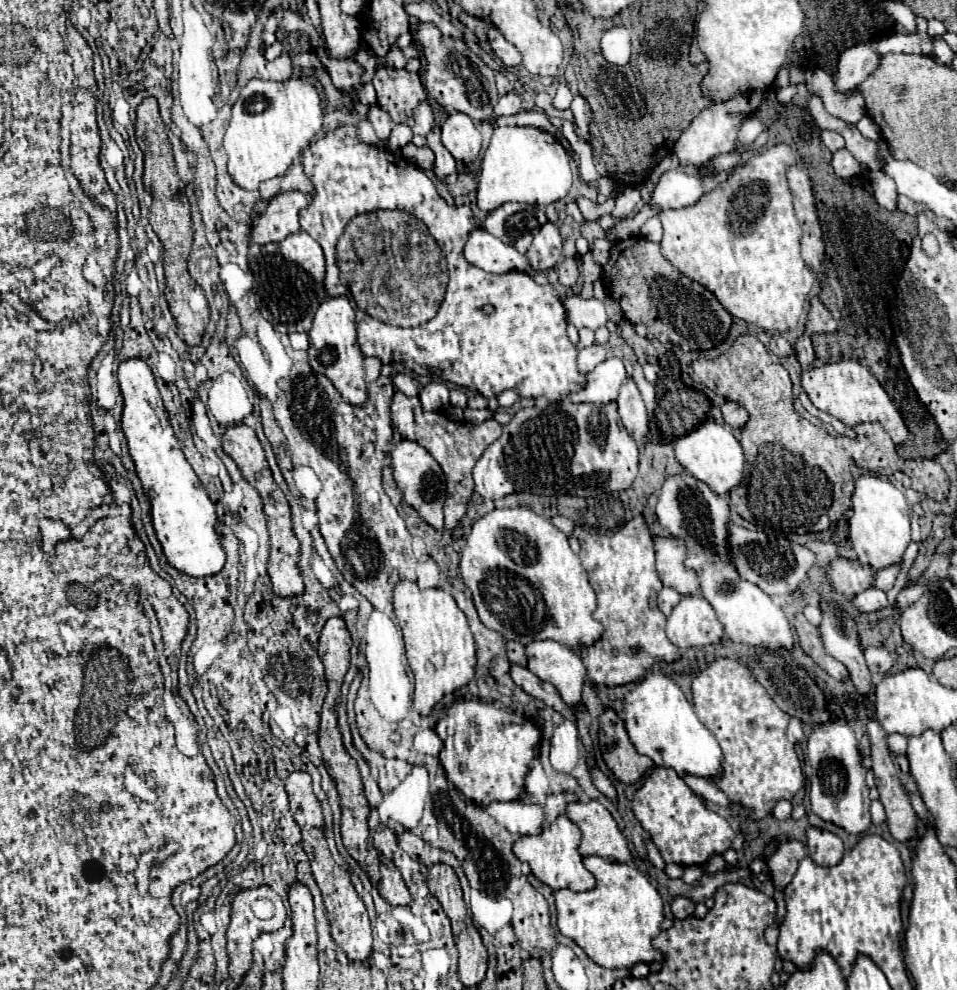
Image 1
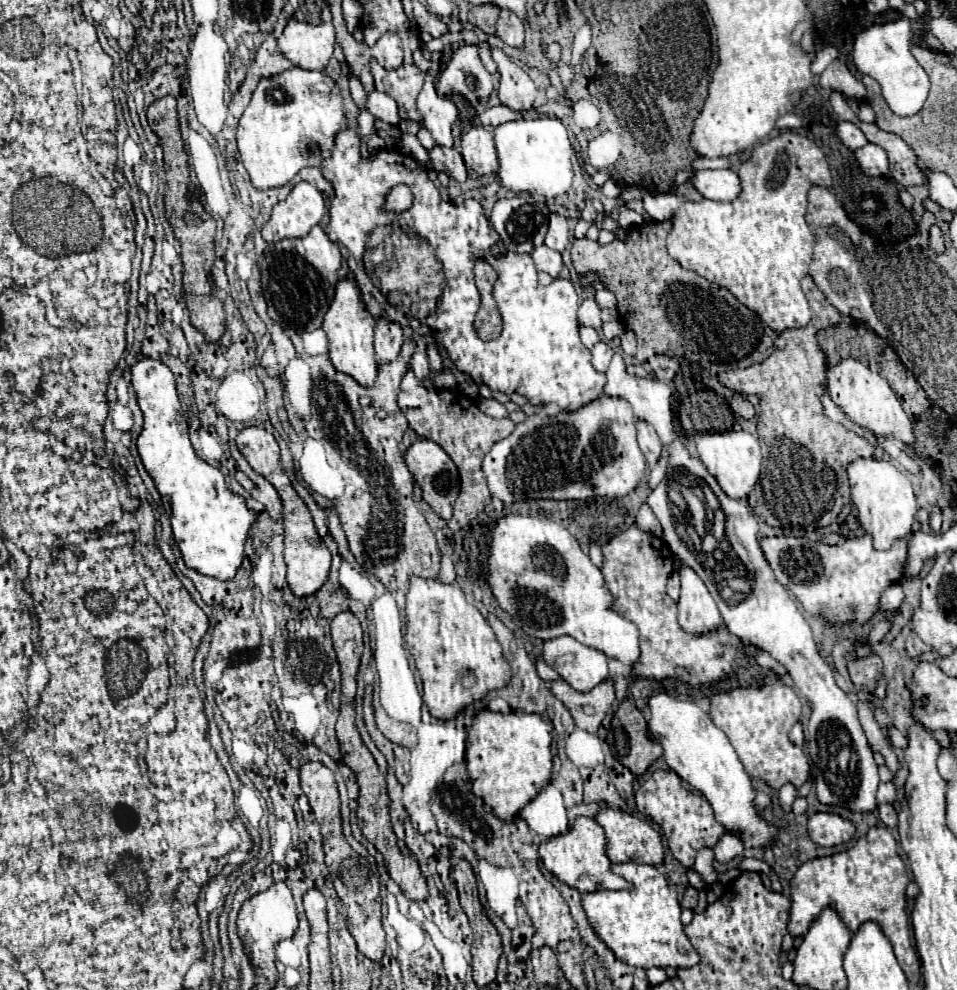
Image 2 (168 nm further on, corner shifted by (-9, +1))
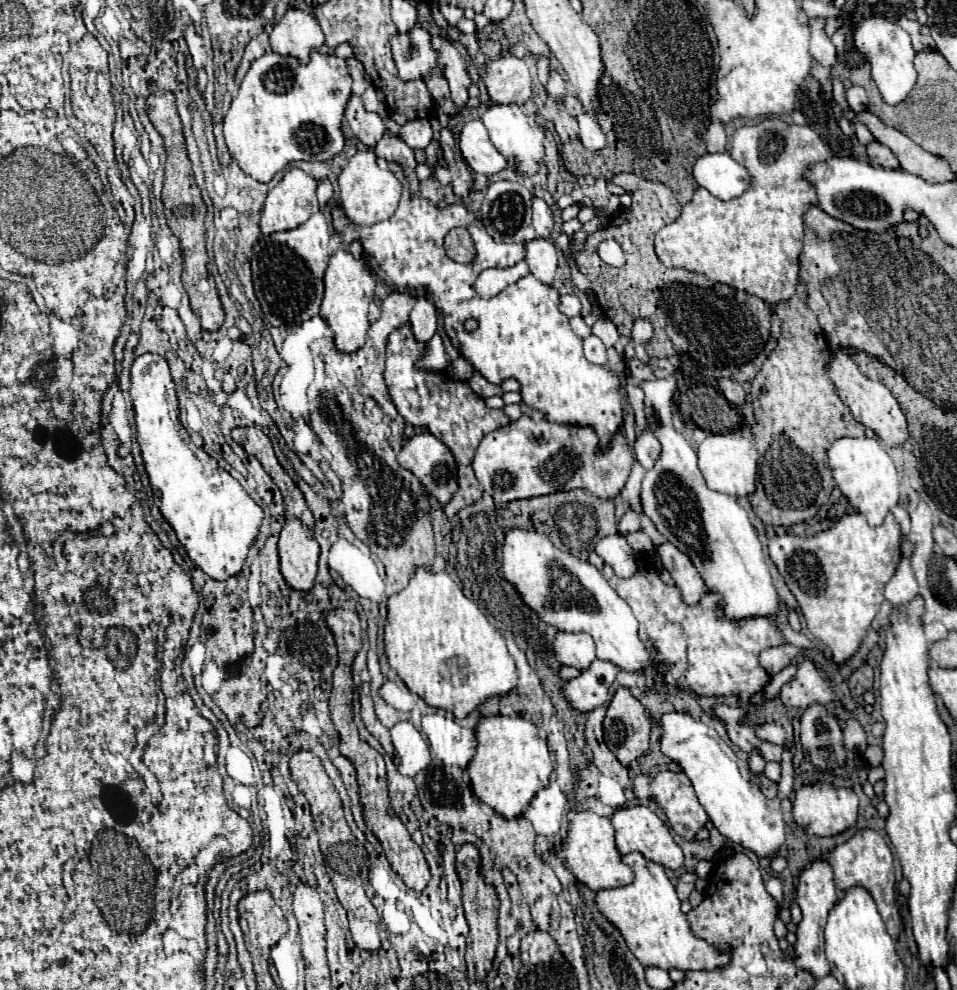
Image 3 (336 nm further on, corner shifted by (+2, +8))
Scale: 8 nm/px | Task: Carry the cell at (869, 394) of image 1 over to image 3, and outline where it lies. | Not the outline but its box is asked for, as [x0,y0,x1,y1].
[827,353,909,447]

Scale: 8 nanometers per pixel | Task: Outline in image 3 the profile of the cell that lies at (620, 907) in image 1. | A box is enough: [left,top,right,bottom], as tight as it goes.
[597,853,731,971]

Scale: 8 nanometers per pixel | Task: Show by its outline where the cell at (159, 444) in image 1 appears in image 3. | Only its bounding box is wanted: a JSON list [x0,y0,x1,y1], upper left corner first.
[131,353,263,581]

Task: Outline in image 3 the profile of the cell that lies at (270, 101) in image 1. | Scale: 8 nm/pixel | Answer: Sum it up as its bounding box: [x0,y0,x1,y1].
[223,51,351,183]

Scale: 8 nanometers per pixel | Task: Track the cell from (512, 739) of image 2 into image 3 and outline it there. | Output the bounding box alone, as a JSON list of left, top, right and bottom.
[467,717,553,819]

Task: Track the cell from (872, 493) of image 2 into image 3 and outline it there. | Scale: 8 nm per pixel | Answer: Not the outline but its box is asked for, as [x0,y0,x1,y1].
[827,437,899,527]

